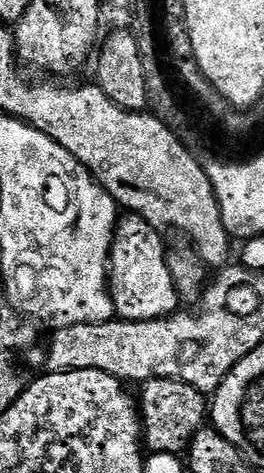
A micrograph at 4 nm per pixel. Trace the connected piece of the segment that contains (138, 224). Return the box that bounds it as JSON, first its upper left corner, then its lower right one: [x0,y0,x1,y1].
[108,214,182,322]

